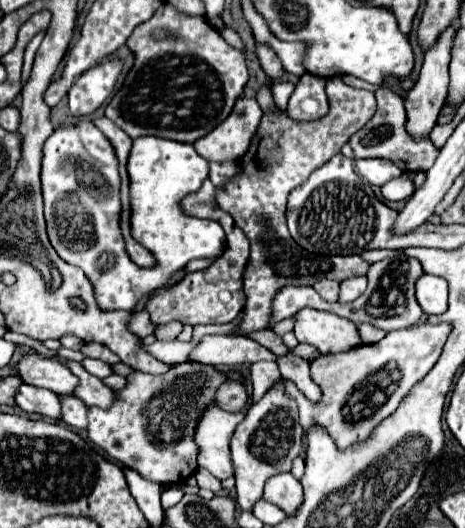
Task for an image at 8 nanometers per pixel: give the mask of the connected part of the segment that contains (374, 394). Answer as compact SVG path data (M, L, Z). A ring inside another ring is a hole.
M416 323L414 327L390 331L382 341L372 345L360 345L332 355L318 355L310 363L310 377L322 389L320 401L310 401L294 383L286 381L286 391L290 391L298 401L304 433L312 427L322 427L334 439L338 449L346 449L368 439L374 427L392 415L406 393L434 367L448 333L448 323Z

